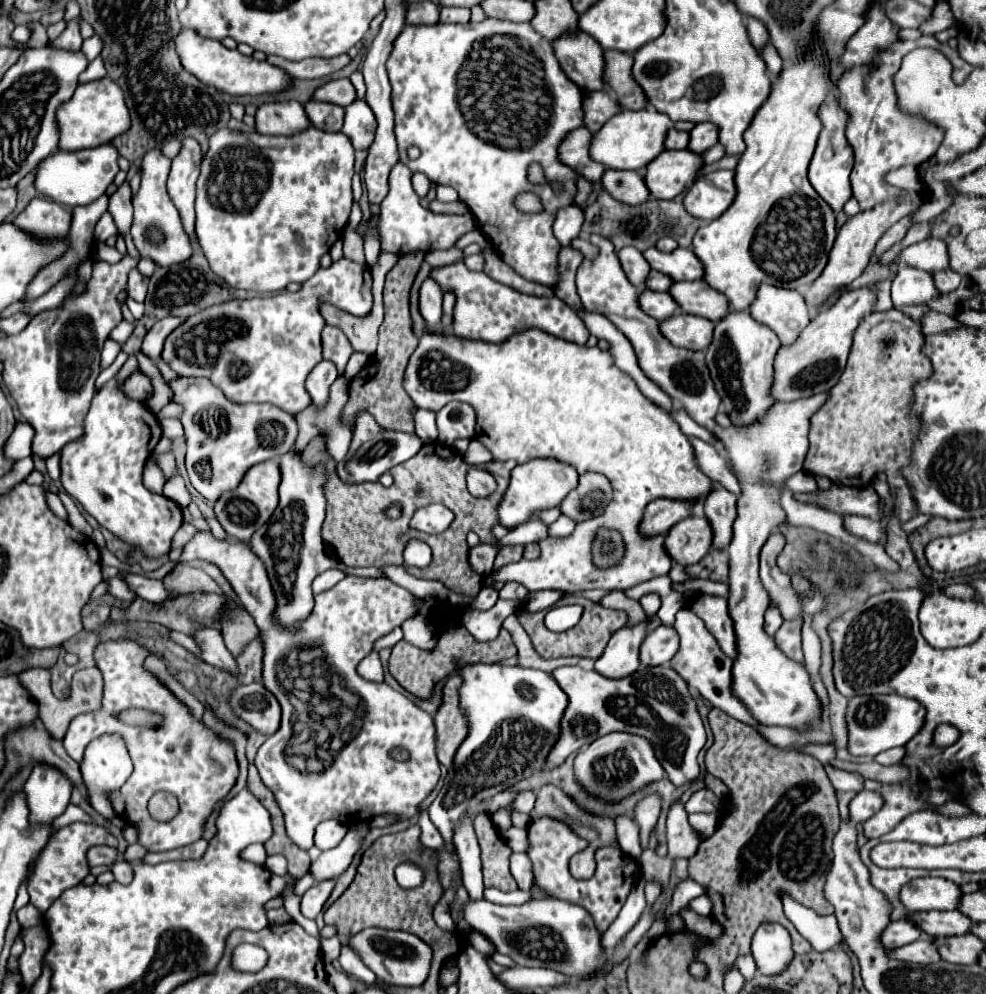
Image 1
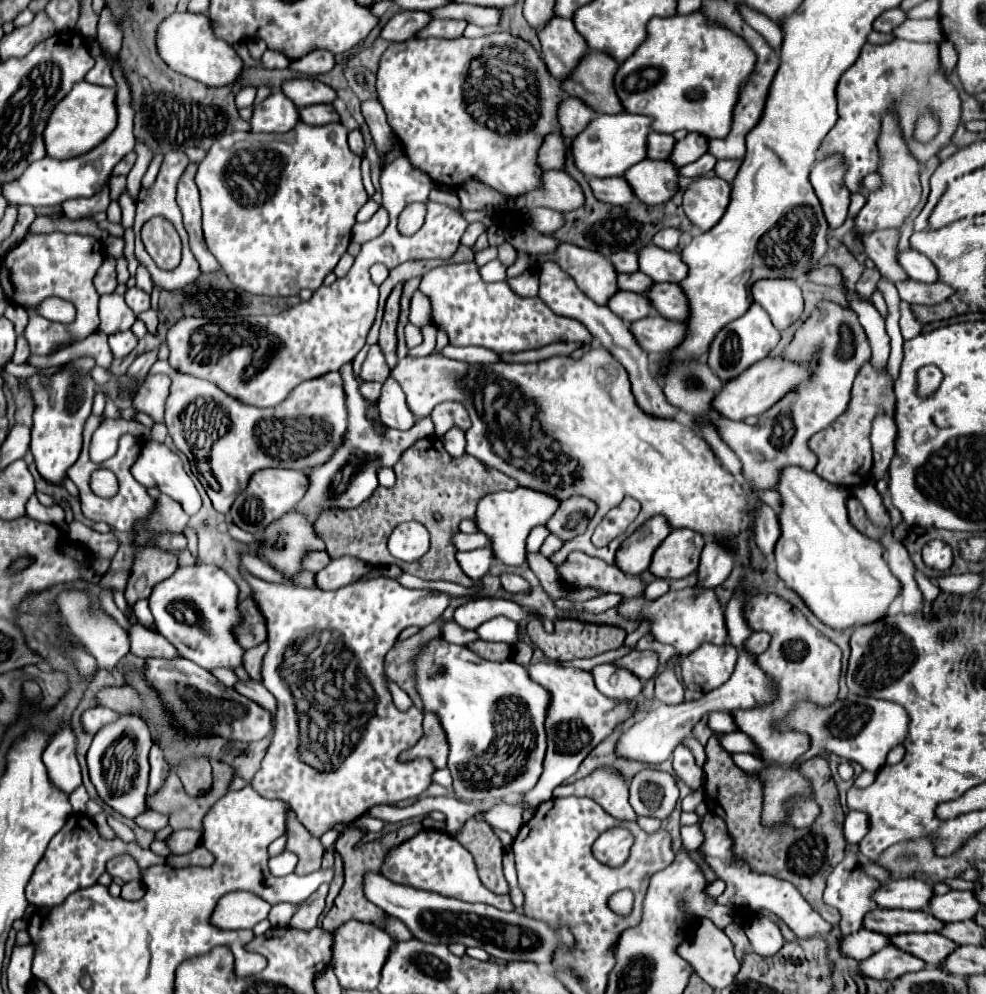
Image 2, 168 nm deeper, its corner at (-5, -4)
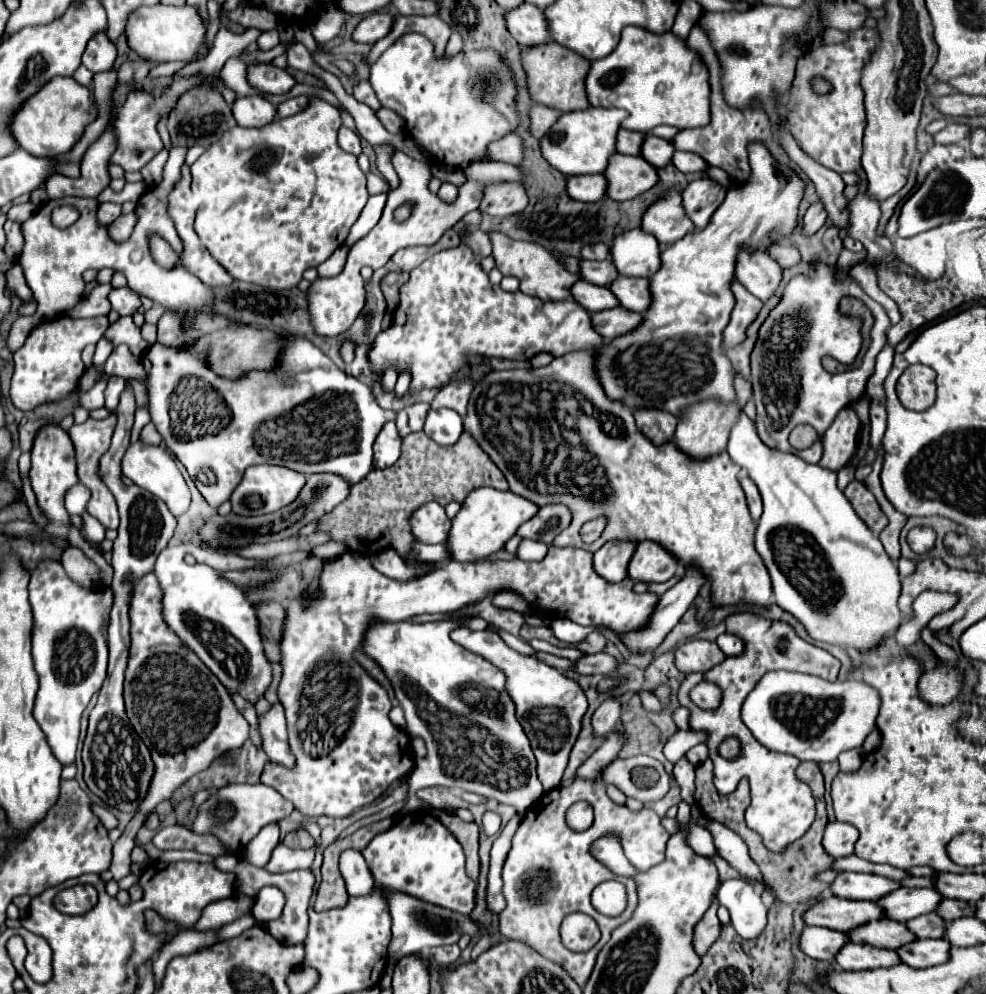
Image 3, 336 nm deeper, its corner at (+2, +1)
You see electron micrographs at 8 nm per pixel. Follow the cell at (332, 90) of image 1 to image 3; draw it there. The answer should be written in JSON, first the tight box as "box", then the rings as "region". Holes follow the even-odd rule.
{"box":[247,64,295,96],"region":[[[249,64],[247,82],[251,88],[259,90],[261,94],[275,94],[275,96],[287,94],[295,86],[291,74],[273,64]]]}

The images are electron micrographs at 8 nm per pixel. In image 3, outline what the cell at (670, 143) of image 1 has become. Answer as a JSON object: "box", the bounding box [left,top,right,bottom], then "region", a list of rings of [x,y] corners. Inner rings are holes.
{"box":[615,130,643,156],"region":[[[619,130],[617,134],[617,142],[615,142],[615,150],[619,154],[631,154],[631,156],[639,156],[639,142],[643,142],[643,134],[635,134],[631,130]]]}

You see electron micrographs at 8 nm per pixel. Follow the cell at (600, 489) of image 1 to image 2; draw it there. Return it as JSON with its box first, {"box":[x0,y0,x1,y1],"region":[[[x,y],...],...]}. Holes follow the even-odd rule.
{"box":[546,495,598,541],"region":[[[574,495],[560,505],[560,509],[546,523],[546,527],[550,529],[550,533],[558,535],[564,541],[574,539],[576,535],[586,531],[586,527],[590,523],[588,519],[594,517],[596,509],[598,507],[592,499],[588,499],[584,495]]]}

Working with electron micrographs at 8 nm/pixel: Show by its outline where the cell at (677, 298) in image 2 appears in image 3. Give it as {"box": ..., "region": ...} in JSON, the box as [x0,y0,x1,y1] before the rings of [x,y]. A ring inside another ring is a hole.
{"box":[607,276,651,314],"region":[[[619,276],[607,286],[613,296],[617,298],[619,306],[643,314],[647,306],[651,304],[651,294],[649,294],[649,278],[627,278]]]}

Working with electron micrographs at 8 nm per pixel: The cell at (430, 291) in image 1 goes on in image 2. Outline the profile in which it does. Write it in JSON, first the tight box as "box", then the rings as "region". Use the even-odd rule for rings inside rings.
{"box":[410,291,432,327],"region":[[[416,291],[412,297],[412,307],[410,307],[410,321],[416,327],[426,327],[432,325],[432,303],[422,291]]]}

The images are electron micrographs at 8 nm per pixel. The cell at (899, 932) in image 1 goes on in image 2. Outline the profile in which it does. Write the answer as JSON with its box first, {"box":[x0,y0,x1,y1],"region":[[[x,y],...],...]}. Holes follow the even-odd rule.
{"box":[842,929,890,961],"region":[[[862,929],[862,931],[842,939],[844,955],[850,955],[858,961],[872,957],[874,951],[880,951],[888,945],[890,945],[890,935],[876,933],[876,931],[870,931],[870,929]]]}

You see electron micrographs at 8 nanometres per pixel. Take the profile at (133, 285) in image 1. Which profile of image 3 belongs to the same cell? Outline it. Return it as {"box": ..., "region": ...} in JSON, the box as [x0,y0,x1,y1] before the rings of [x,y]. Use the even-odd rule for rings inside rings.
{"box":[109,286,141,316],"region":[[[127,286],[123,288],[117,288],[117,290],[111,290],[109,294],[109,302],[111,302],[111,308],[119,314],[119,316],[131,316],[139,310],[141,306],[141,300],[135,292],[127,290]]]}

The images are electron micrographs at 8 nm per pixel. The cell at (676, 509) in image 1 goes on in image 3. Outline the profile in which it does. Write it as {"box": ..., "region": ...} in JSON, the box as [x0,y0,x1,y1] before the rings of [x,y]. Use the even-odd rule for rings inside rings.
{"box":[593,542,635,582],"region":[[[607,542],[595,552],[593,568],[607,582],[621,582],[627,578],[627,562],[635,552],[635,542]]]}

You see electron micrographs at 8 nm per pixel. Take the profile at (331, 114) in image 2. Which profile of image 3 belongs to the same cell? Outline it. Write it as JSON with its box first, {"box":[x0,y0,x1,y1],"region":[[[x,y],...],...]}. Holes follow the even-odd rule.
{"box":[277,96,309,118],"region":[[[295,96],[285,102],[279,102],[277,104],[277,118],[289,118],[289,116],[301,112],[307,106],[307,102],[309,102],[307,96]]]}

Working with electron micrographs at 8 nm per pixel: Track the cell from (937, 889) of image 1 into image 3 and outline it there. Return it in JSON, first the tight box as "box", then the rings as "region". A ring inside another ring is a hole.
{"box":[829,872,899,900],"region":[[[841,872],[829,884],[833,896],[849,900],[877,900],[895,888],[899,888],[899,884],[891,878],[861,872]]]}

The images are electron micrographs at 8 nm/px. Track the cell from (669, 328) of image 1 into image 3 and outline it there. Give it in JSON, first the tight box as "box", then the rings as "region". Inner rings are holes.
{"box":[591,306,641,340],"region":[[[619,306],[591,314],[591,326],[605,340],[625,334],[627,330],[633,330],[639,322],[641,322],[641,314],[631,312],[631,310],[623,310]]]}

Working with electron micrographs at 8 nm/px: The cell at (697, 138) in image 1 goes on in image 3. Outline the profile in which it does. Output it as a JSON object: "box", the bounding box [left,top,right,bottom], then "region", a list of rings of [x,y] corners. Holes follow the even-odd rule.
{"box":[641,134,675,168],"region":[[[647,134],[641,144],[641,158],[645,158],[655,168],[663,168],[665,164],[669,164],[673,152],[675,152],[675,148],[671,148],[671,144],[667,140],[657,138],[653,134]]]}

